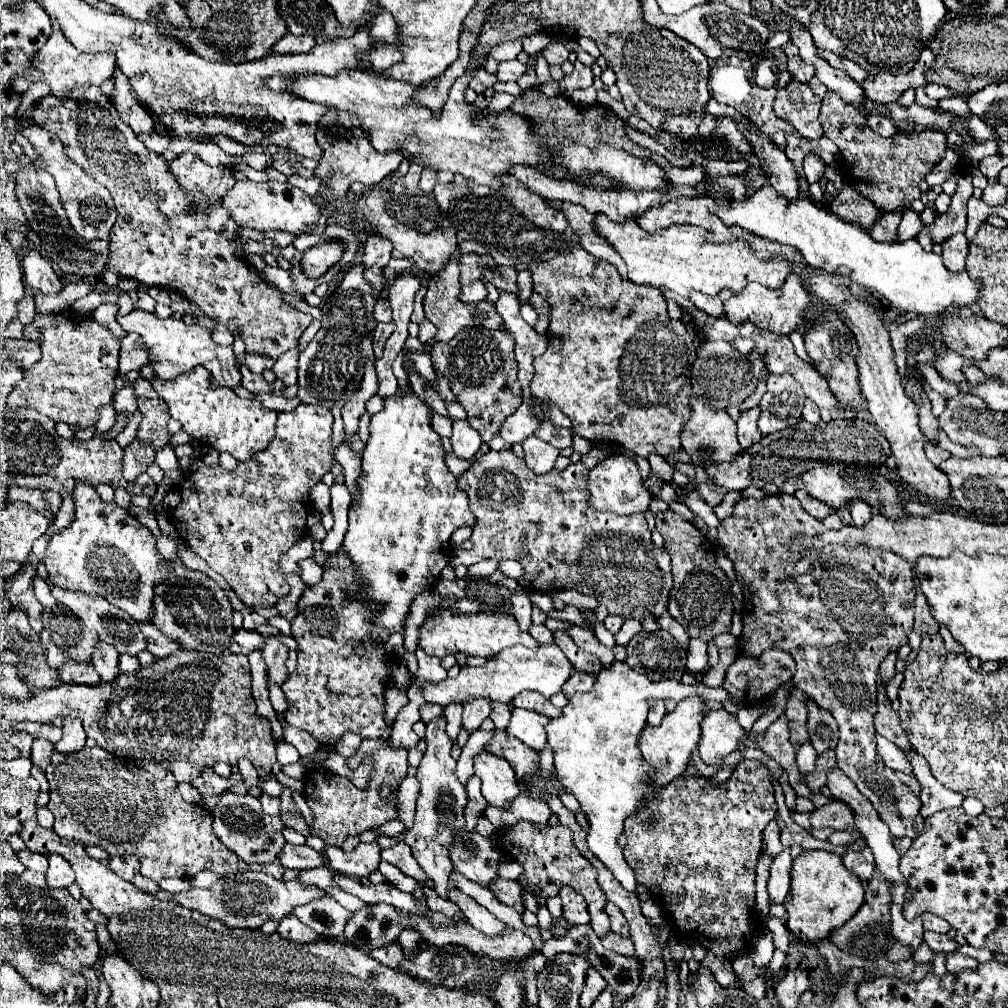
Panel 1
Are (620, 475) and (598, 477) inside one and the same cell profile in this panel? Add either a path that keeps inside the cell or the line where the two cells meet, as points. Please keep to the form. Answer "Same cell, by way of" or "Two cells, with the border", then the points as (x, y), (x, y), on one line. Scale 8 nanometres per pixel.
Same cell, by way of (600, 476)

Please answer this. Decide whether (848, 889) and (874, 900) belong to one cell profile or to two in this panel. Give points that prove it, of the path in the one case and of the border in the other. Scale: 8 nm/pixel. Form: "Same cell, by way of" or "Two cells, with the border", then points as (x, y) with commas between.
Two cells, with the border (828, 938), (831, 930), (843, 926), (863, 906), (867, 880)

